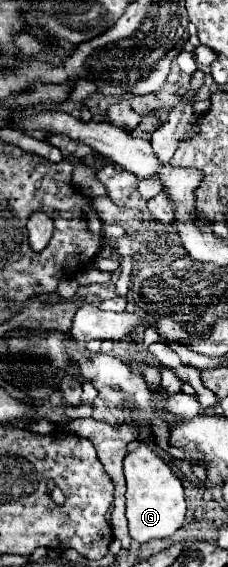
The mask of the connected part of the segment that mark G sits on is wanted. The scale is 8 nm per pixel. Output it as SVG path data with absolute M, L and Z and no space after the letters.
M145 443L135 447L125 455L123 473L127 479L127 523L131 539L147 543L151 539L171 537L185 519L185 497L181 479L171 471L171 467Z

